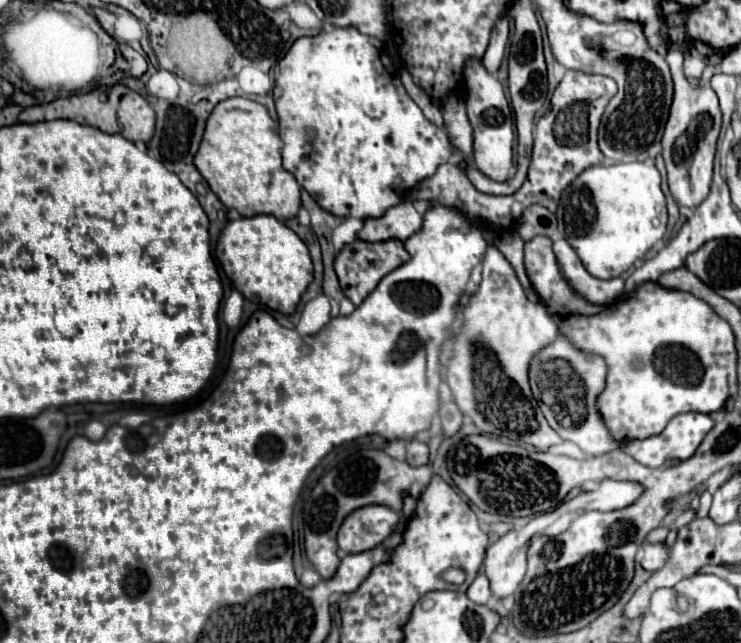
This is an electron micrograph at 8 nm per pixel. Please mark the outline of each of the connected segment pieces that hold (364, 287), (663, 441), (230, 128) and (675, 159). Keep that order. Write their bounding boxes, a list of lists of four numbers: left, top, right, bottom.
[[335,238,409,306],[621,412,713,468],[195,98,301,222],[661,50,721,208]]

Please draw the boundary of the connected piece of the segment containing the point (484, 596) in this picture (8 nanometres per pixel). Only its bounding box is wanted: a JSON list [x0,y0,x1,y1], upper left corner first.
[467,574,491,604]

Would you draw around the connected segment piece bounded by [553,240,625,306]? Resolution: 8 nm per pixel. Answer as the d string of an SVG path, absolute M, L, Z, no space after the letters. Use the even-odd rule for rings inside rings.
M555 240L553 252L557 256L559 268L563 278L569 282L569 286L587 302L597 306L607 306L611 302L617 302L623 294L625 280L623 278L611 278L611 280L599 280L591 276L585 266L581 264L575 250L567 244L567 240Z

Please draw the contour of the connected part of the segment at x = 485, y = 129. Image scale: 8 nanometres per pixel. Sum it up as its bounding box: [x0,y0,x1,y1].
[465,60,513,182]

